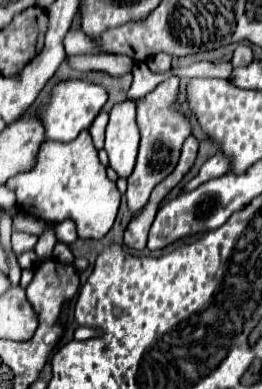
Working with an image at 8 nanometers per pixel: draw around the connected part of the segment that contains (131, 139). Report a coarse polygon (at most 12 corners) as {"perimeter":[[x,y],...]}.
{"perimeter":[[135,101],[109,113],[105,151],[119,177],[129,177],[139,147]]}

